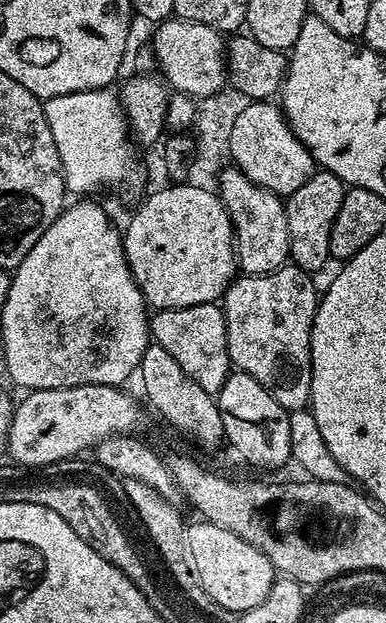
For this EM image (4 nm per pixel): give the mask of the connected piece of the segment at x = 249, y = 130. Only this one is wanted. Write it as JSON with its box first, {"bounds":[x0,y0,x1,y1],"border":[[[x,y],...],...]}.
{"bounds":[228,100,316,196],"border":[[[251,100],[248,108],[237,117],[232,127],[228,158],[252,184],[268,188],[268,192],[279,196],[296,192],[304,180],[316,173],[314,157],[294,135],[286,115],[270,100]]]}

